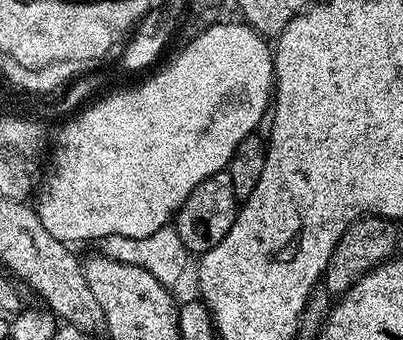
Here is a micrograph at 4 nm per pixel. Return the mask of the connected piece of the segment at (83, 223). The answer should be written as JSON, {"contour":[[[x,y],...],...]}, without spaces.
{"contour":[[[239,22],[240,24],[226,23],[214,24],[204,33],[189,39],[186,43],[188,45],[161,72],[153,71],[151,73],[153,76],[149,80],[144,80],[141,84],[134,85],[133,88],[124,88],[121,92],[112,92],[109,96],[106,96],[107,94],[101,95],[59,125],[61,126],[60,133],[57,134],[56,140],[54,136],[54,147],[51,149],[50,159],[43,169],[42,179],[38,185],[38,195],[34,200],[38,218],[42,222],[42,226],[46,226],[46,231],[52,237],[58,238],[63,244],[69,246],[76,246],[79,240],[100,242],[103,241],[105,236],[146,238],[150,234],[154,234],[154,230],[162,230],[173,223],[176,213],[180,211],[180,208],[186,202],[186,198],[201,182],[228,168],[232,157],[234,157],[234,152],[241,145],[242,140],[257,131],[262,116],[270,111],[270,105],[274,100],[276,66],[273,49],[261,33],[246,22]]]}

